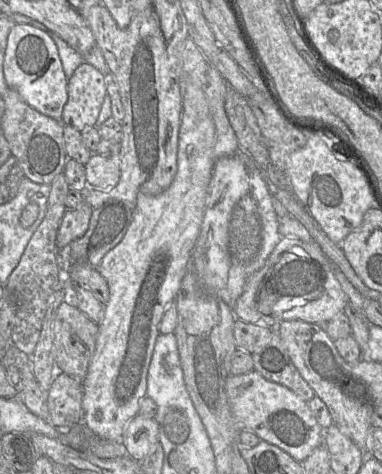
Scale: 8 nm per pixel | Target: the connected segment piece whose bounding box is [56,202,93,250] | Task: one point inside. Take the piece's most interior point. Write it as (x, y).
(74, 223)

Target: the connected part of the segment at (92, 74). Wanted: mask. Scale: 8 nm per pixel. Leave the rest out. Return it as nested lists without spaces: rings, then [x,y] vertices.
[[[84,60],[68,79],[67,93],[62,124],[72,126],[80,132],[96,126],[107,95],[105,75]]]

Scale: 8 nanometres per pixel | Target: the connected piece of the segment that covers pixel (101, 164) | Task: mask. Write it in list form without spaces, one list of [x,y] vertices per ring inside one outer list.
[[[92,153],[84,165],[86,186],[111,189],[120,178],[119,156]]]

